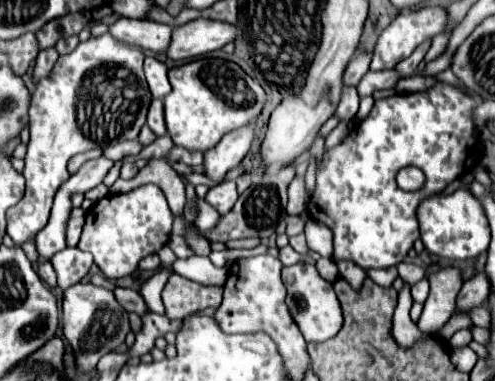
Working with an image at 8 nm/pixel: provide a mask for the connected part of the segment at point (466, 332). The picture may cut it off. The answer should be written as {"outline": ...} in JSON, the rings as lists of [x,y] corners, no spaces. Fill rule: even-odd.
{"outline":[[[461,329],[461,331],[457,331],[457,333],[449,339],[449,345],[455,349],[464,347],[464,344],[469,344],[471,341],[473,341],[471,329]]]}

